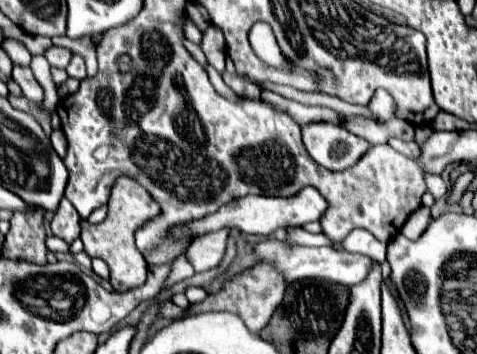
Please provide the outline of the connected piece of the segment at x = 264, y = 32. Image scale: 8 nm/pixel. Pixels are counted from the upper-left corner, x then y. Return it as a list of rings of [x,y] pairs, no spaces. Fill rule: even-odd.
[[[257,22],[251,28],[251,46],[255,50],[255,54],[269,66],[285,66],[289,68],[291,64],[285,60],[285,56],[281,54],[277,40],[273,36],[273,30],[265,24],[265,22]]]

